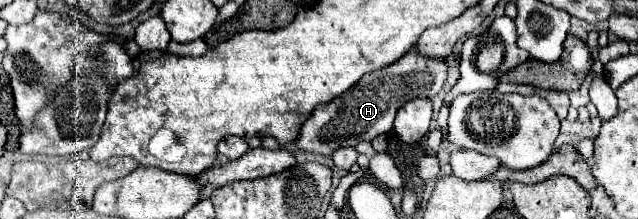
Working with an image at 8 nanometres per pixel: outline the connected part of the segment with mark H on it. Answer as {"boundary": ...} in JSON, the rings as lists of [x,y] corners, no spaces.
{"boundary":[[[416,50],[406,52],[394,64],[362,76],[342,96],[314,108],[312,116],[300,124],[300,132],[294,140],[294,148],[312,152],[318,156],[332,156],[336,148],[358,146],[364,140],[372,140],[378,134],[392,132],[392,122],[402,104],[412,98],[432,98],[440,92],[446,80],[446,64],[442,60],[430,60]]]}

